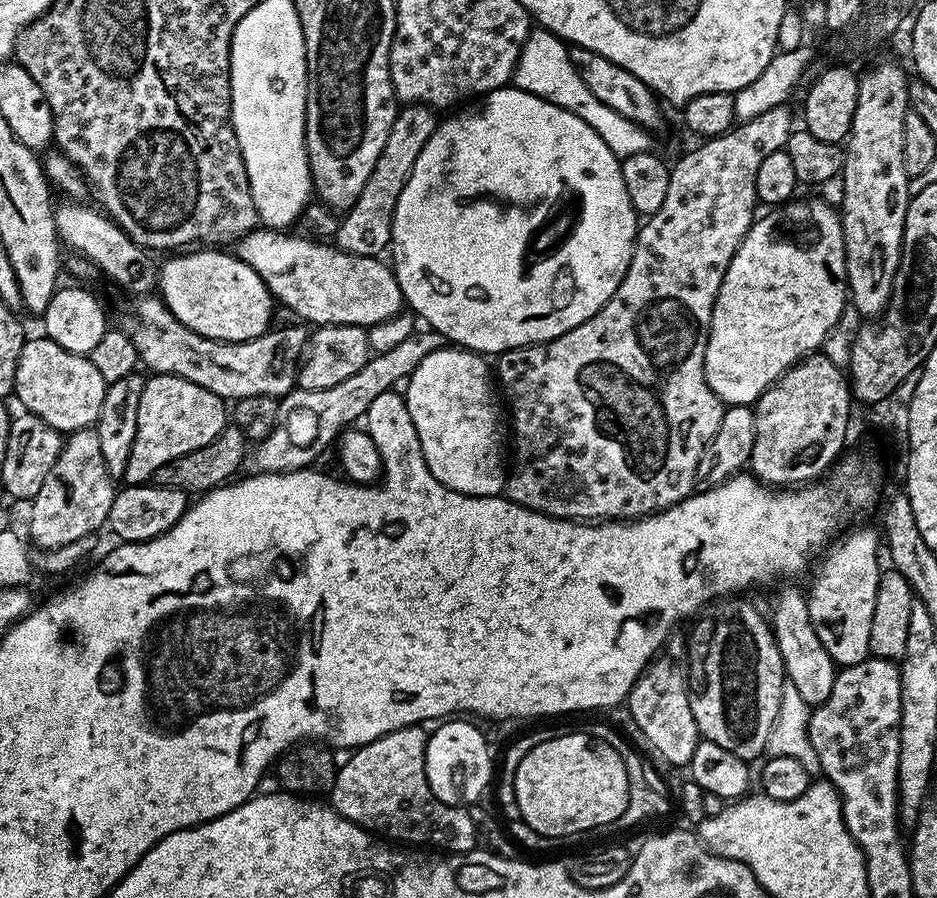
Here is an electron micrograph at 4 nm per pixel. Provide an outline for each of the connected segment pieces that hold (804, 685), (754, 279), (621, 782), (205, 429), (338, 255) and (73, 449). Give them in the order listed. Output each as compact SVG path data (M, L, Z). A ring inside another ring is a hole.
M780 592L772 604L770 615L772 635L776 637L776 645L782 654L784 674L787 683L793 684L802 694L802 698L810 706L826 702L830 698L830 690L834 690L834 678L838 666L826 654L826 646L818 642L818 634L814 634L814 626L810 622L808 602L805 595L798 592Z
M800 200L789 203L783 210L772 210L769 216L764 216L753 223L750 231L744 235L744 241L738 246L734 258L724 275L722 286L716 295L716 301L712 307L712 321L708 331L708 341L706 342L706 358L704 359L704 377L714 390L714 394L725 405L746 404L755 405L756 399L766 391L770 385L780 377L785 370L791 368L798 360L803 360L806 356L811 356L823 344L836 324L841 323L846 309L846 301L849 299L848 275L846 274L846 262L844 261L844 231L840 225L840 218L835 207L823 204L820 200Z
M568 732L565 736L552 736L549 740L533 743L532 748L518 762L514 778L514 794L518 802L518 816L528 823L532 832L540 836L576 836L603 824L616 824L621 814L628 809L630 785L626 766L614 750L599 735L588 732Z
M152 374L145 379L140 403L138 434L122 477L125 485L147 484L158 469L198 446L206 446L226 426L226 404L210 390L181 376ZM225 408L225 412L224 412Z
M263 226L247 232L234 244L234 255L246 262L262 278L269 292L277 301L280 300L296 316L312 326L327 326L329 324L358 324L367 330L373 324L381 324L390 318L401 315L406 301L400 283L396 280L395 271L383 264L383 259L362 254L350 254L331 243L319 244L319 239L300 236L288 236L287 231L273 230Z
M95 427L71 433L58 454L58 462L50 466L50 474L46 474L42 490L38 490L30 502L32 517L28 520L28 532L37 549L61 548L84 536L99 533L99 528L107 525L110 502L114 502L117 494L112 484L114 478L102 462L102 446Z

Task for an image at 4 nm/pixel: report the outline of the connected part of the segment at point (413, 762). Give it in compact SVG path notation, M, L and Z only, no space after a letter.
M411 724L355 749L349 755L352 757L345 764L343 761L337 767L336 781L330 793L331 807L335 808L339 816L345 816L359 828L367 828L392 842L403 842L408 846L425 844L428 848L441 848L444 851L441 853L444 854L471 852L478 844L478 833L476 824L472 821L471 811L464 806L440 801L431 792L424 761L428 737L429 733L421 725Z

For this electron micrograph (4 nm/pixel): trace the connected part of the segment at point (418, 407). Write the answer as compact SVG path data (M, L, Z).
M459 346L440 348L434 354L422 358L422 362L418 362L418 366L406 381L408 392L403 393L410 422L414 422L414 430L420 439L422 454L426 458L430 474L434 474L434 478L438 478L442 486L460 492L464 496L498 496L506 488L506 467L504 468L506 416L502 411L502 400L498 395L498 384L494 379L493 369L484 360L487 359L483 355Z

